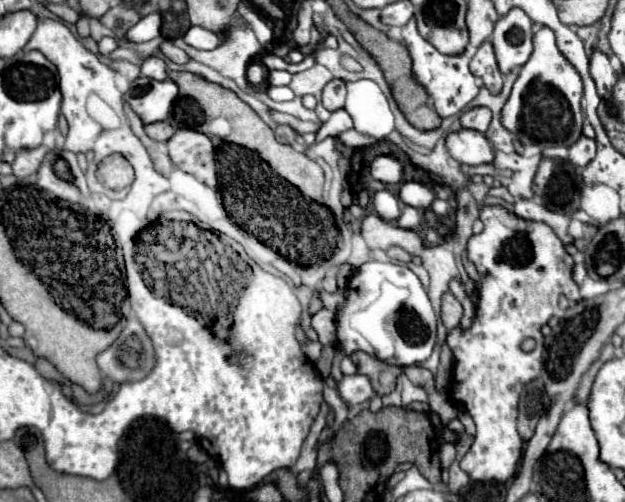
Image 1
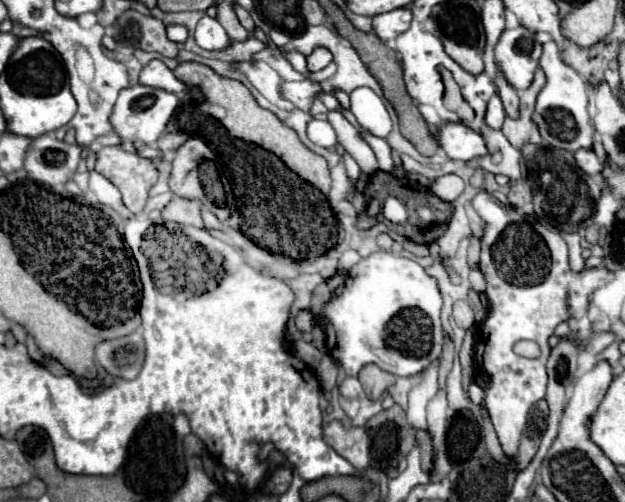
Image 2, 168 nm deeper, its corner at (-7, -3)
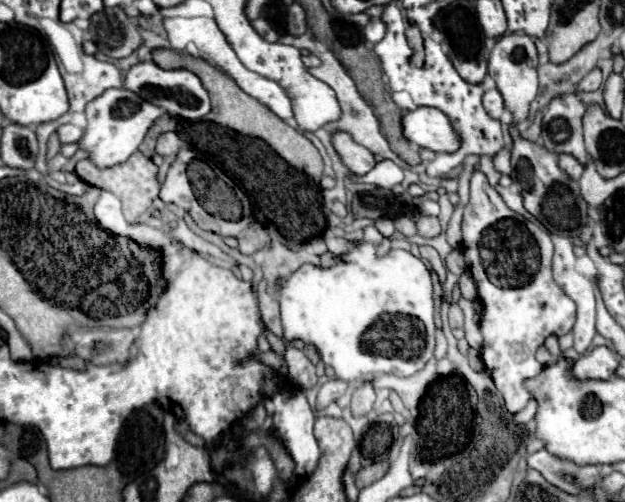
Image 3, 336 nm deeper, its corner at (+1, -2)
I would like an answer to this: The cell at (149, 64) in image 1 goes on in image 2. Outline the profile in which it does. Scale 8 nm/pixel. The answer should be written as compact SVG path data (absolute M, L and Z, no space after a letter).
M151 60L139 76L139 82L145 86L153 86L153 88L163 88L167 92L185 92L187 86L175 78L175 74L165 66L165 62L161 60Z

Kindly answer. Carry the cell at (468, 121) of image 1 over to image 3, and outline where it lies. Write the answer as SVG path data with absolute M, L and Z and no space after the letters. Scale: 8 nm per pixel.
M491 89L491 91L485 91L483 95L483 107L485 111L493 117L493 119L501 119L503 113L505 113L505 105L503 105L503 97L497 89Z

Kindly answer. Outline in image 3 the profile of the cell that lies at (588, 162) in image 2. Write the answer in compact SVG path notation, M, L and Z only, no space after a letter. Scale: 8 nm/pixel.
M559 155L559 167L565 169L565 173L569 173L569 177L575 179L575 181L583 173L583 165L573 155Z

